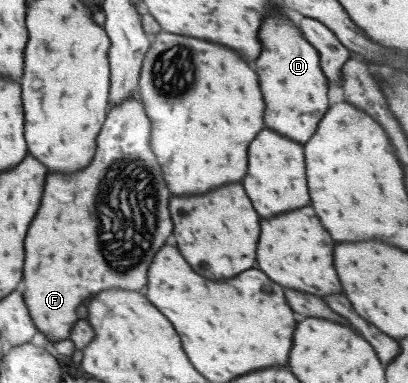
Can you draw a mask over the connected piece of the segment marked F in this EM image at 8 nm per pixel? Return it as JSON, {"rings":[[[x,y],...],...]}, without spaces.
{"rings":[[[129,97],[126,101],[115,105],[115,107],[108,107],[107,119],[95,139],[97,147],[95,147],[95,157],[93,161],[79,171],[71,173],[71,175],[47,175],[45,177],[45,185],[43,185],[43,195],[41,195],[41,205],[27,229],[27,237],[23,241],[23,249],[25,249],[25,259],[23,259],[23,303],[27,309],[34,329],[39,332],[45,341],[61,342],[69,340],[70,332],[73,325],[79,319],[87,319],[87,309],[85,309],[85,299],[89,299],[91,295],[97,295],[99,291],[105,289],[125,289],[125,291],[139,291],[145,287],[147,283],[147,267],[153,259],[153,255],[159,251],[159,247],[165,243],[165,237],[171,235],[171,219],[167,213],[167,191],[165,191],[165,183],[161,179],[159,173],[159,165],[155,163],[155,157],[149,149],[149,121],[141,109],[141,105]]]}

